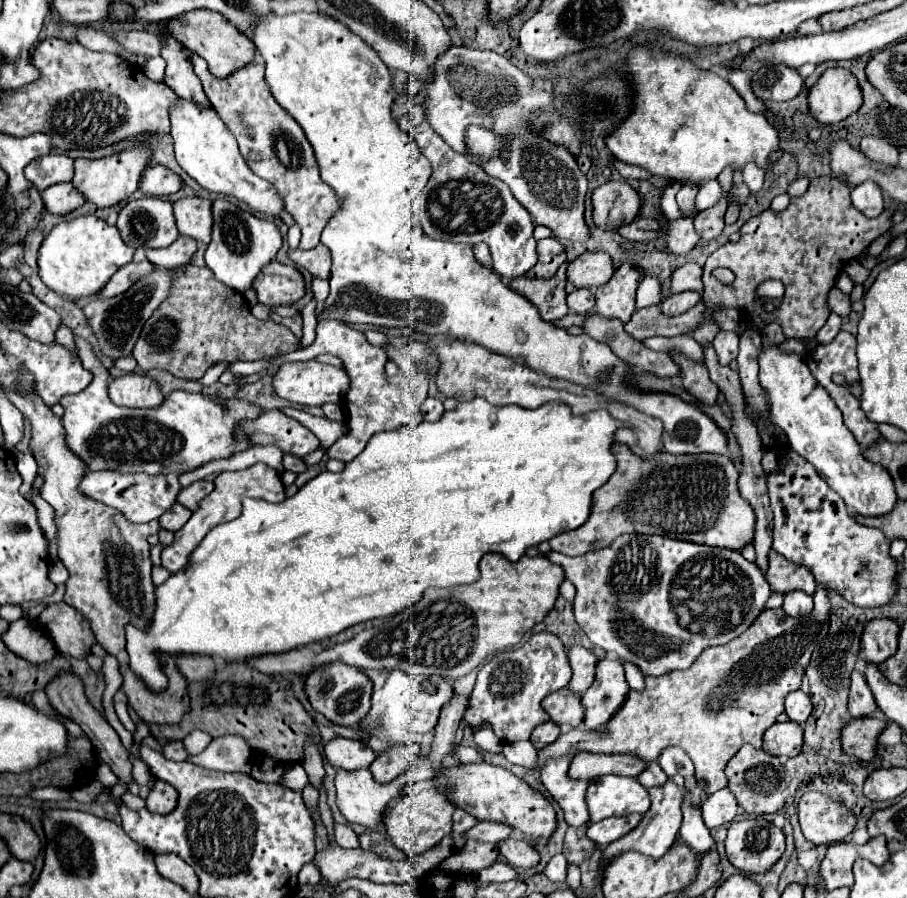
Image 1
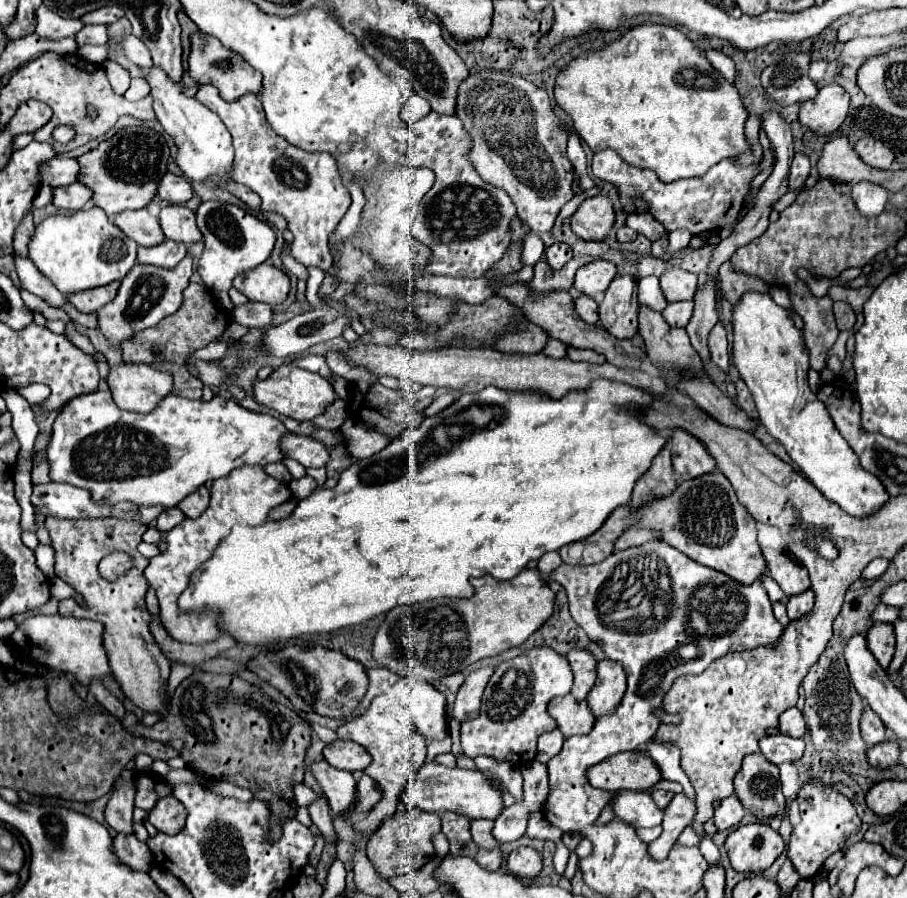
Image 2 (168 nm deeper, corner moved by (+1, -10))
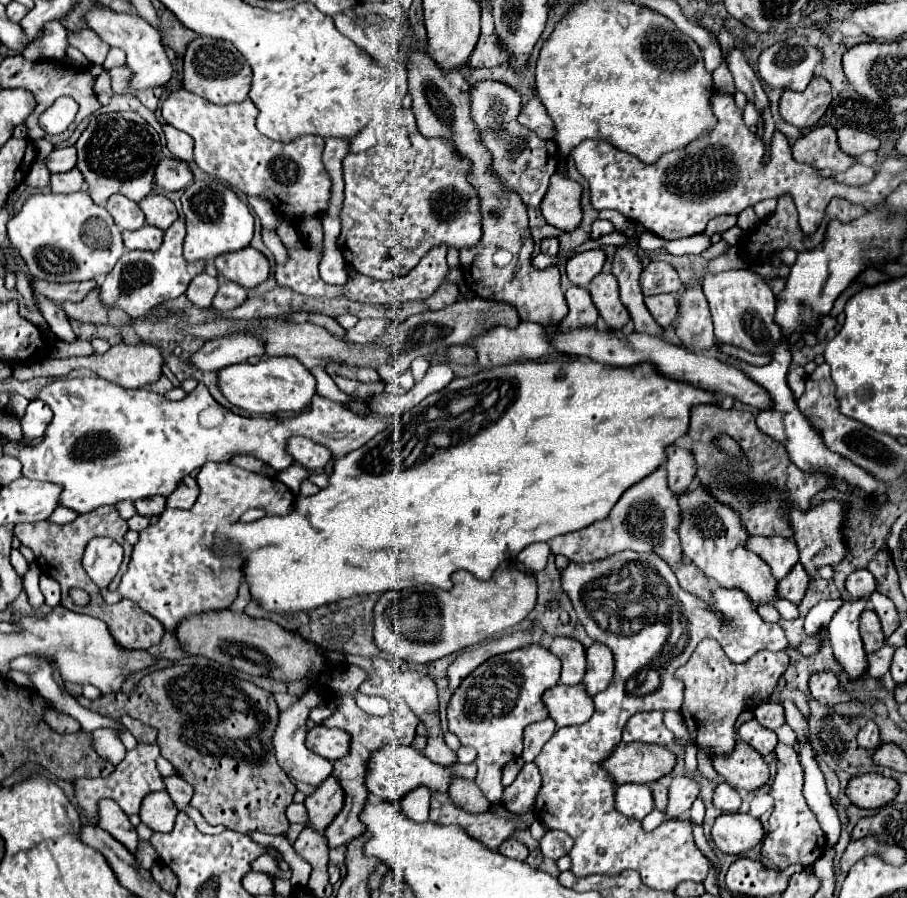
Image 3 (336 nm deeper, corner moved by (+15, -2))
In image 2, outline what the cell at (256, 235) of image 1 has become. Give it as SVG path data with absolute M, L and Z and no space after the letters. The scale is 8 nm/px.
M205 201L197 209L197 225L205 239L205 251L199 259L199 273L211 291L229 291L237 275L265 263L275 247L273 229L237 205Z

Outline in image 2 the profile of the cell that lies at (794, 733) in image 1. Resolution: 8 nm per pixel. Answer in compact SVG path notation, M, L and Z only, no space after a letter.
M769 735L767 739L761 739L759 745L761 745L761 753L765 755L765 759L769 759L775 765L781 765L785 761L795 763L805 753L803 739L795 739L789 735Z

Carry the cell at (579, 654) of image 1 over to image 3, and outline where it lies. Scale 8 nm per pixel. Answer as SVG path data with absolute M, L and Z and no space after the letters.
M555 637L549 645L549 651L557 655L563 663L561 669L561 683L577 685L583 681L585 675L585 649L577 639L571 637Z

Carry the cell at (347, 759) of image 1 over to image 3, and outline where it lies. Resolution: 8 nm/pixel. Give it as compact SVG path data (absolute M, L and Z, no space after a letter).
M315 725L307 733L307 747L329 761L345 757L349 753L349 741L349 733L345 733L343 729L329 729L325 725Z

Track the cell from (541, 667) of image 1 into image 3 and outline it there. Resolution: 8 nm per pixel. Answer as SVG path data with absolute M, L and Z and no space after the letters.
M527 645L523 649L495 655L471 671L447 705L449 731L457 735L461 745L477 749L477 777L475 783L481 787L491 803L501 801L503 767L517 759L523 751L523 729L529 723L549 717L541 695L559 683L561 661L541 645Z

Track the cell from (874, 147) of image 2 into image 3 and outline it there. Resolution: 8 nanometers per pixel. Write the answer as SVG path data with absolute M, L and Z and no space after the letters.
M841 127L837 131L837 141L839 141L841 151L845 151L851 157L859 157L869 149L879 149L879 139L877 137L873 137L865 131L853 129L853 127Z

